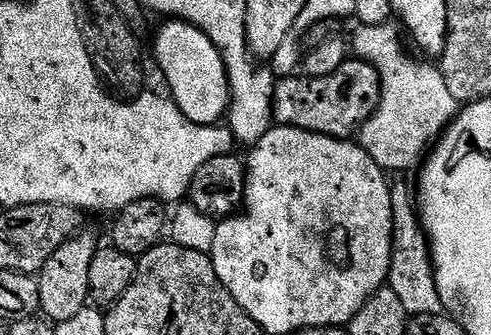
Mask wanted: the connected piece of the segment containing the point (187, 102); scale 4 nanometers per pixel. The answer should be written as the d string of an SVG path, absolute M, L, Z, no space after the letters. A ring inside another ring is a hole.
M166 21L154 39L154 59L170 86L168 95L180 112L196 125L221 124L230 110L230 78L224 57L200 29L190 23Z

